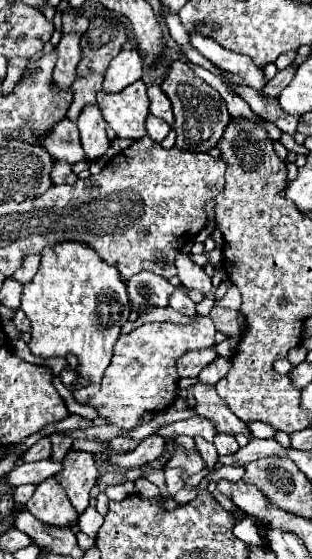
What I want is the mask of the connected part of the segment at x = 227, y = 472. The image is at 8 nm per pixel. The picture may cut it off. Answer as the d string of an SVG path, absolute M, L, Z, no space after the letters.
M223 466L220 469L215 470L213 473L209 473L206 476L206 479L209 482L217 482L219 479L227 479L228 481L236 482L242 479L244 473L245 469L243 466Z

